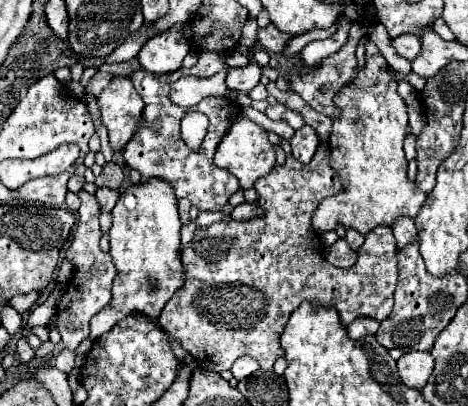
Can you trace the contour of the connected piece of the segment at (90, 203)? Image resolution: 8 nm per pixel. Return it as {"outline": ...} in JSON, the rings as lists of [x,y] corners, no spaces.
{"outline":[[[80,191],[78,197],[82,201],[82,205],[78,209],[78,225],[74,229],[70,249],[66,251],[66,259],[74,265],[74,277],[70,279],[62,301],[58,303],[58,313],[56,313],[62,343],[70,351],[76,351],[78,341],[88,337],[90,319],[102,307],[106,307],[108,301],[112,299],[112,281],[116,277],[116,267],[112,263],[112,257],[100,249],[100,237],[102,237],[102,231],[100,231],[100,225],[98,225],[100,205],[98,205],[96,197],[86,193],[86,191]]]}

